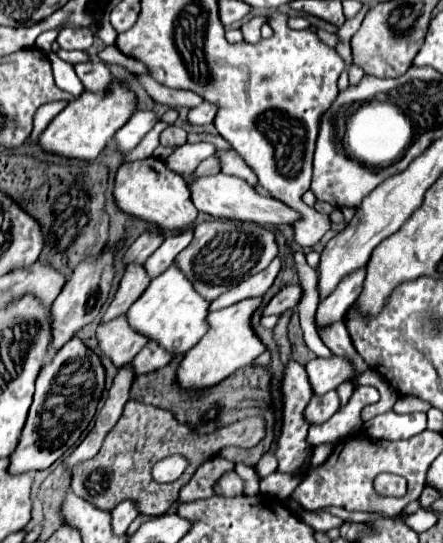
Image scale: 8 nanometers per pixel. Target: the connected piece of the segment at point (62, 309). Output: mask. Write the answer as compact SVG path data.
M113 251L101 253L95 259L87 259L85 263L81 263L81 267L77 267L77 271L73 271L63 291L57 295L57 299L51 305L51 347L53 351L59 351L81 327L85 327L99 315L103 303L107 301L111 281L113 281Z

